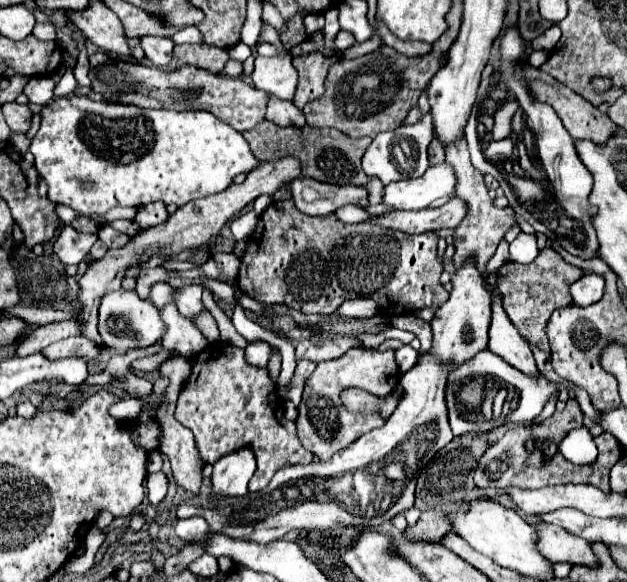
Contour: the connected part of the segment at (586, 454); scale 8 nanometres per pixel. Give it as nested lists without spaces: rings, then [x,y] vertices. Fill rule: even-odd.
[[[586,426],[570,430],[566,438],[558,444],[558,450],[568,462],[578,466],[584,466],[584,464],[590,466],[592,462],[596,462],[596,456],[598,456],[598,448]]]

